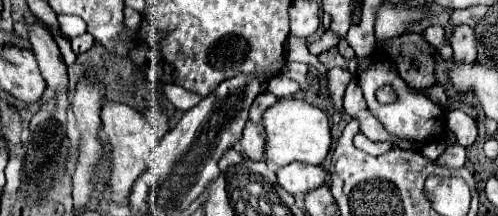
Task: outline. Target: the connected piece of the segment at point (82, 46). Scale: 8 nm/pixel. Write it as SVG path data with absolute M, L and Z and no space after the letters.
M84 33L84 35L74 37L74 39L70 39L70 41L72 41L72 49L74 49L74 53L76 53L76 55L80 55L80 53L88 51L88 49L94 45L94 37L92 37L90 33Z

